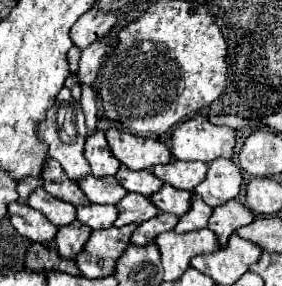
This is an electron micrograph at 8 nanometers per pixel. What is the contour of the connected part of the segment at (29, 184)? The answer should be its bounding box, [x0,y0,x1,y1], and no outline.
[17,178,43,204]

